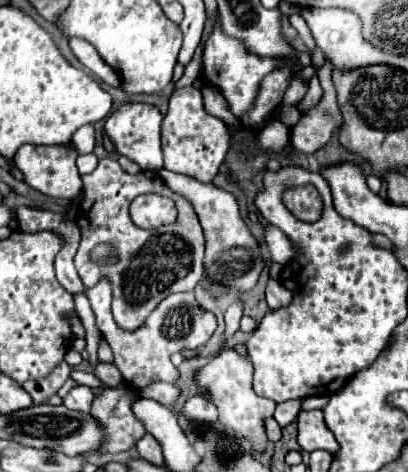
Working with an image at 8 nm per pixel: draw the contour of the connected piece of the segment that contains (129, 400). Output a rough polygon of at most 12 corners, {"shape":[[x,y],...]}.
{"shape":[[106,389],[90,413],[104,425],[92,453],[122,453],[144,437],[140,393]]}

